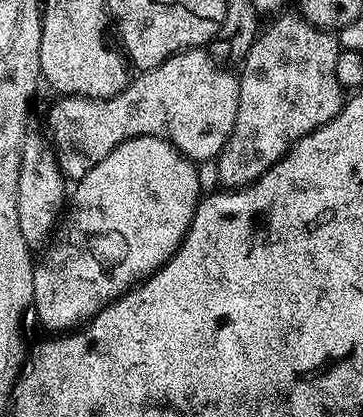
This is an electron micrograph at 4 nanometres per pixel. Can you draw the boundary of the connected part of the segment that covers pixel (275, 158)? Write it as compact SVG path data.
M278 16L270 27L259 33L248 56L240 64L240 108L236 108L236 124L232 136L216 159L218 178L226 188L241 188L255 182L272 164L279 162L306 134L328 124L342 111L344 91L336 80L336 56L340 49L333 33L319 30L301 17Z

